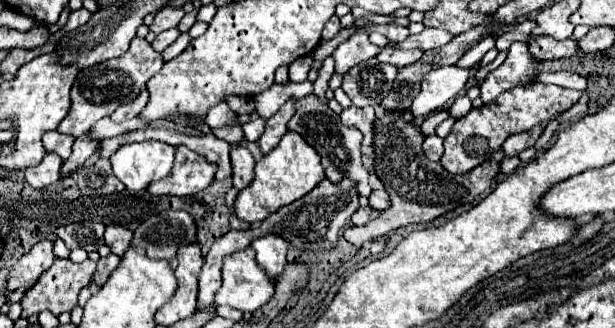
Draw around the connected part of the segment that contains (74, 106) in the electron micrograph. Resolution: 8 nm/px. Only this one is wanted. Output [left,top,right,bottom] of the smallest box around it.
[57,38,165,138]

